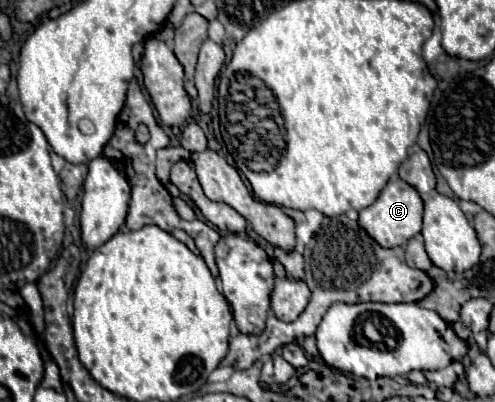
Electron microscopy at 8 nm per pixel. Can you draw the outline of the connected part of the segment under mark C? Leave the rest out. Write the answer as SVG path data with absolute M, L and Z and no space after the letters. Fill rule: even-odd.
M389 180L375 204L363 208L359 212L359 224L367 230L367 234L383 248L405 246L409 238L421 232L423 226L423 200L413 186L403 180Z

